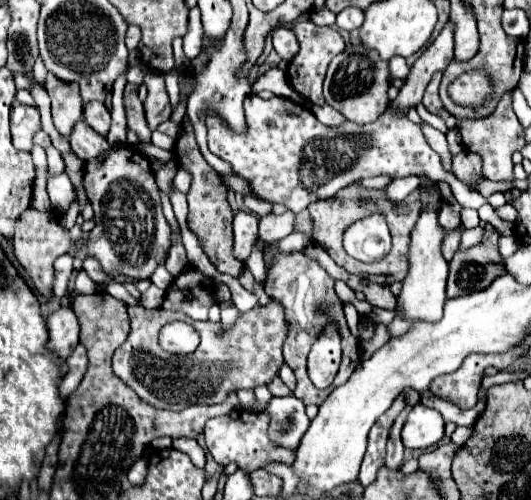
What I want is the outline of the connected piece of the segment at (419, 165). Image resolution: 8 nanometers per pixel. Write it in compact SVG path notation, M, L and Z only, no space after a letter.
M247 95L243 111L247 131L235 133L221 123L221 117L213 109L207 109L209 151L227 161L237 177L249 181L253 195L271 203L283 203L293 213L301 213L311 201L333 197L339 189L355 181L377 175L389 175L393 179L407 175L425 177L429 181L445 179L462 208L478 210L485 203L498 208L507 203L504 193L483 198L454 175L445 173L439 155L425 141L421 127L411 123L405 115L393 113L389 107L375 123L355 125L347 121L341 127L319 123L311 111L283 97L261 99L257 95Z

